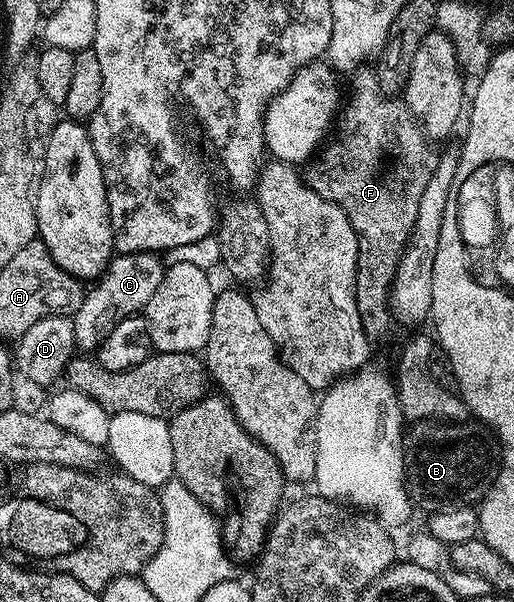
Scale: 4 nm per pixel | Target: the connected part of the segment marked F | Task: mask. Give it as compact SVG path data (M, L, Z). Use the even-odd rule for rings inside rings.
M374 69L356 70L350 82L351 99L348 102L346 99L337 118L339 135L336 136L335 142L328 141L314 155L313 161L306 167L308 170L307 174L305 170L305 181L322 198L326 198L328 202L336 202L347 213L349 224L353 224L357 232L359 241L355 281L357 312L361 312L361 324L368 339L376 340L375 338L381 337L390 326L393 326L393 315L389 305L391 285L395 279L397 264L417 224L417 208L421 205L421 196L425 196L429 178L437 168L440 151L431 147L434 146L432 139L428 138L423 125L402 97L392 96L379 87Z

